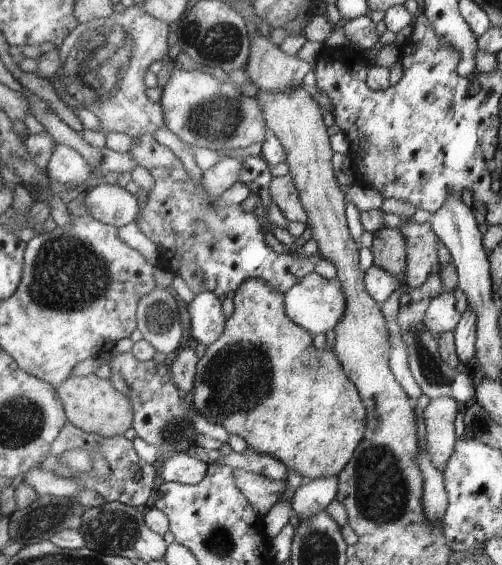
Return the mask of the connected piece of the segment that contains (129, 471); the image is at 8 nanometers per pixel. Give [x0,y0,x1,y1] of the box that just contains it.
[40,421,160,508]

